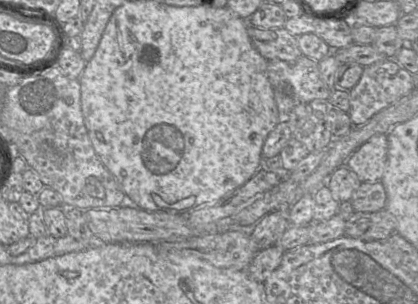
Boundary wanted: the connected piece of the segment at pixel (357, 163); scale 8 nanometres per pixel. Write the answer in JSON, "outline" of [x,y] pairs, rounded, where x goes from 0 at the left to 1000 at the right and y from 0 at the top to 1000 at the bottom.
{"outline":[[[895,444],[864,477],[828,530],[864,599],[911,595],[926,546],[928,451]]]}

